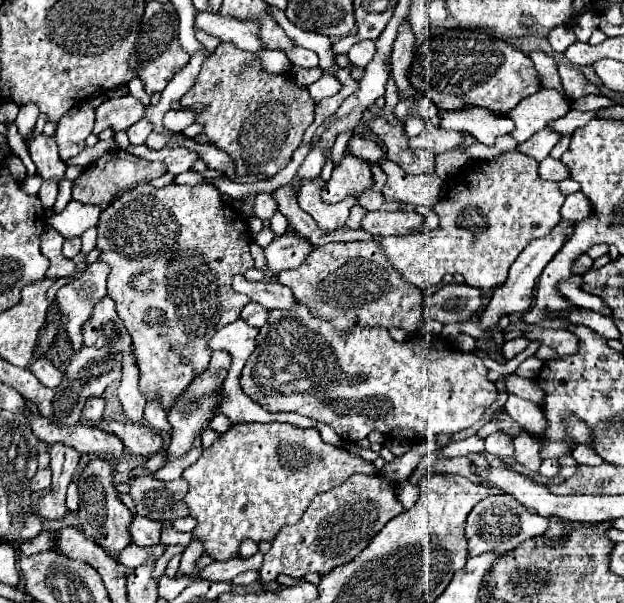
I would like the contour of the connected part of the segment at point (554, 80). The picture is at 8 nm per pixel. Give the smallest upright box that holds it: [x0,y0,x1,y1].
[531,52,565,96]

